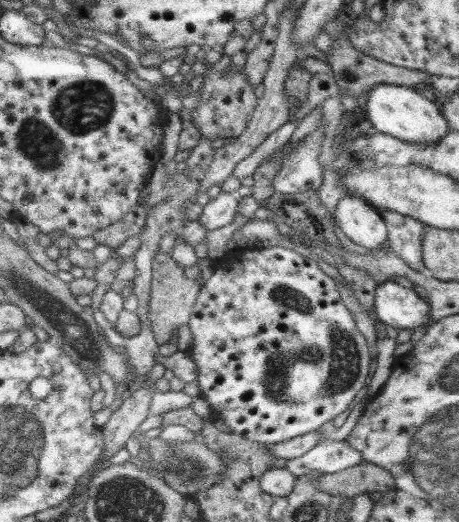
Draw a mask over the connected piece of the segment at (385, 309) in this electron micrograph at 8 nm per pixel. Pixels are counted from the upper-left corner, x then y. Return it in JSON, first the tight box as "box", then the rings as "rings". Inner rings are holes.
{"box":[374,280,431,332],"rings":[[[393,280],[379,283],[375,289],[374,307],[378,318],[385,325],[395,329],[408,329],[413,332],[417,327],[426,325],[429,320],[428,310],[431,310],[428,300],[421,298],[414,289],[401,286]]]}

